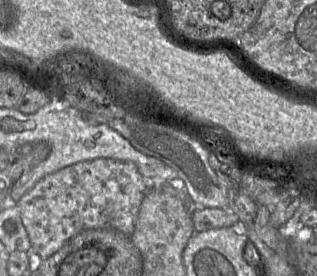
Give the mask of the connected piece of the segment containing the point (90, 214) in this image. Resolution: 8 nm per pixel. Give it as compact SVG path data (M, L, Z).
M111 158L79 162L45 176L23 195L17 204L31 243L31 254L36 260L46 259L73 236L87 229L111 228L130 236L134 231L137 215L147 191L148 182L133 162Z

